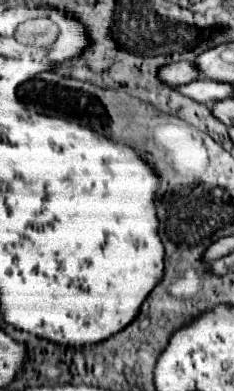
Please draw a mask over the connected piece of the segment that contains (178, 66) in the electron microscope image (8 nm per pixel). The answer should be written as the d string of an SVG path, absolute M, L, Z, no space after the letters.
M177 61L177 63L169 63L169 65L159 67L159 77L167 85L185 85L191 79L199 77L199 71L189 61Z

